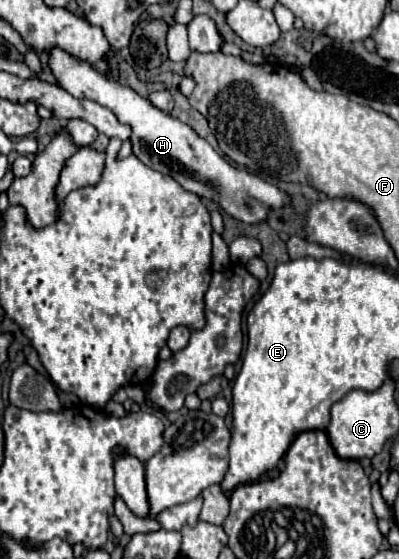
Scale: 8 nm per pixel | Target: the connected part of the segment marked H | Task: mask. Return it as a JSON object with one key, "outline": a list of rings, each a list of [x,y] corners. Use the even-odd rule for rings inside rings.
{"outline":[[[50,48],[46,64],[52,70],[56,82],[74,98],[94,100],[100,106],[110,108],[122,124],[132,126],[130,140],[134,146],[134,154],[146,166],[172,176],[184,190],[216,202],[224,212],[228,212],[236,220],[256,224],[264,220],[272,208],[282,208],[288,202],[288,196],[280,188],[248,172],[246,168],[230,164],[188,124],[158,110],[150,104],[150,100],[138,96],[132,88],[126,88],[116,80],[102,76],[102,72],[98,72],[90,62],[78,60],[76,56],[70,56],[60,48]]]}

